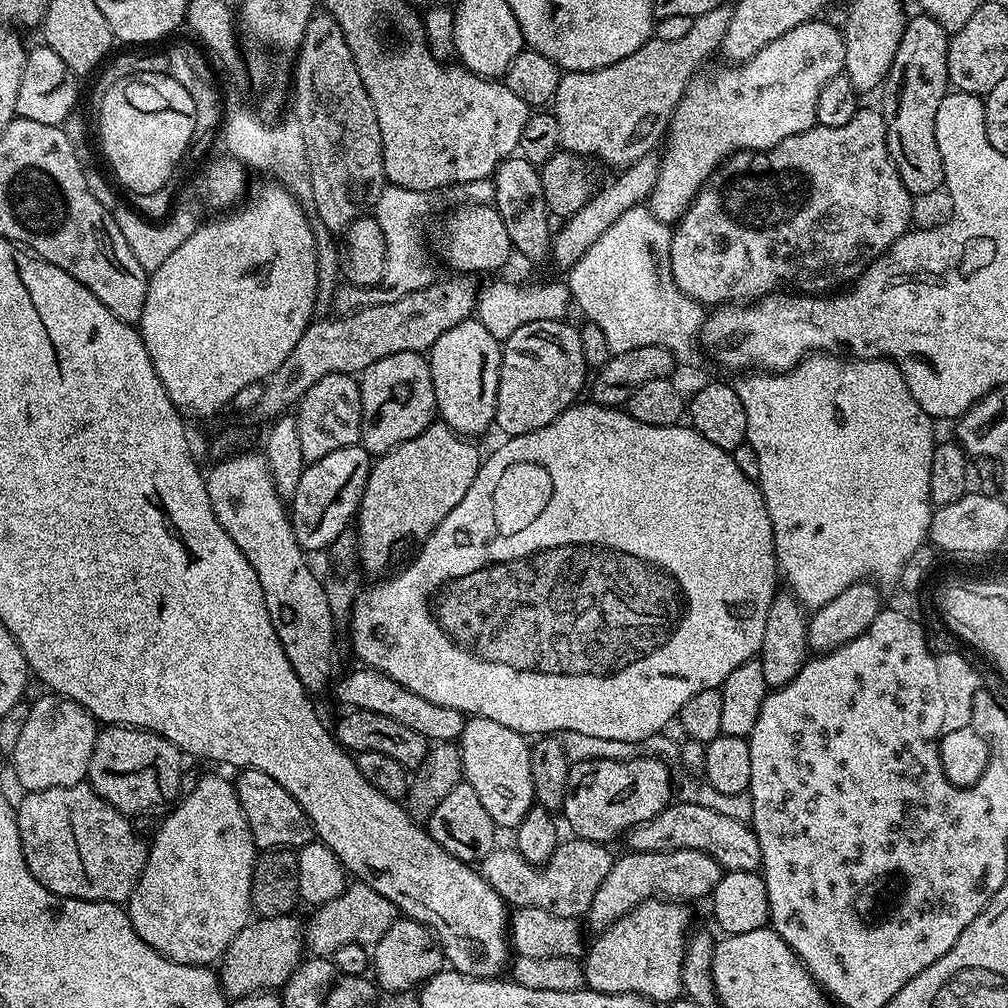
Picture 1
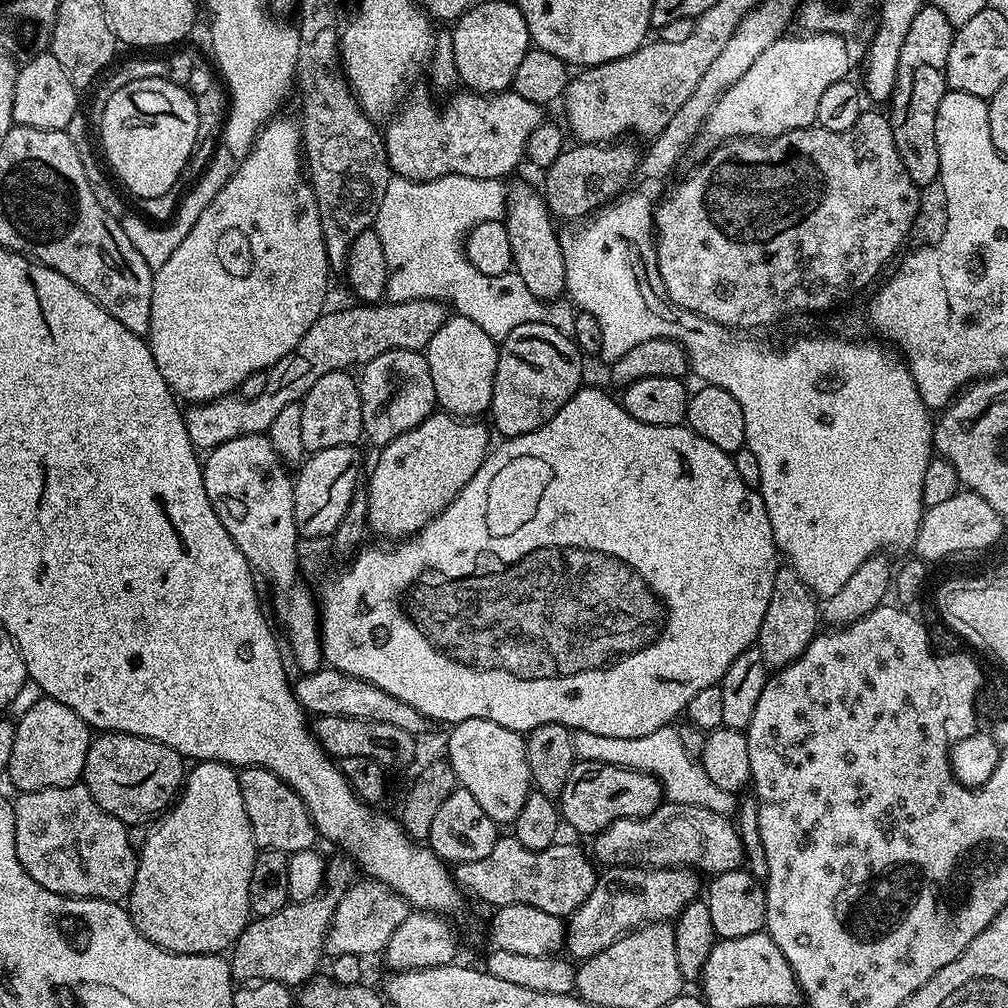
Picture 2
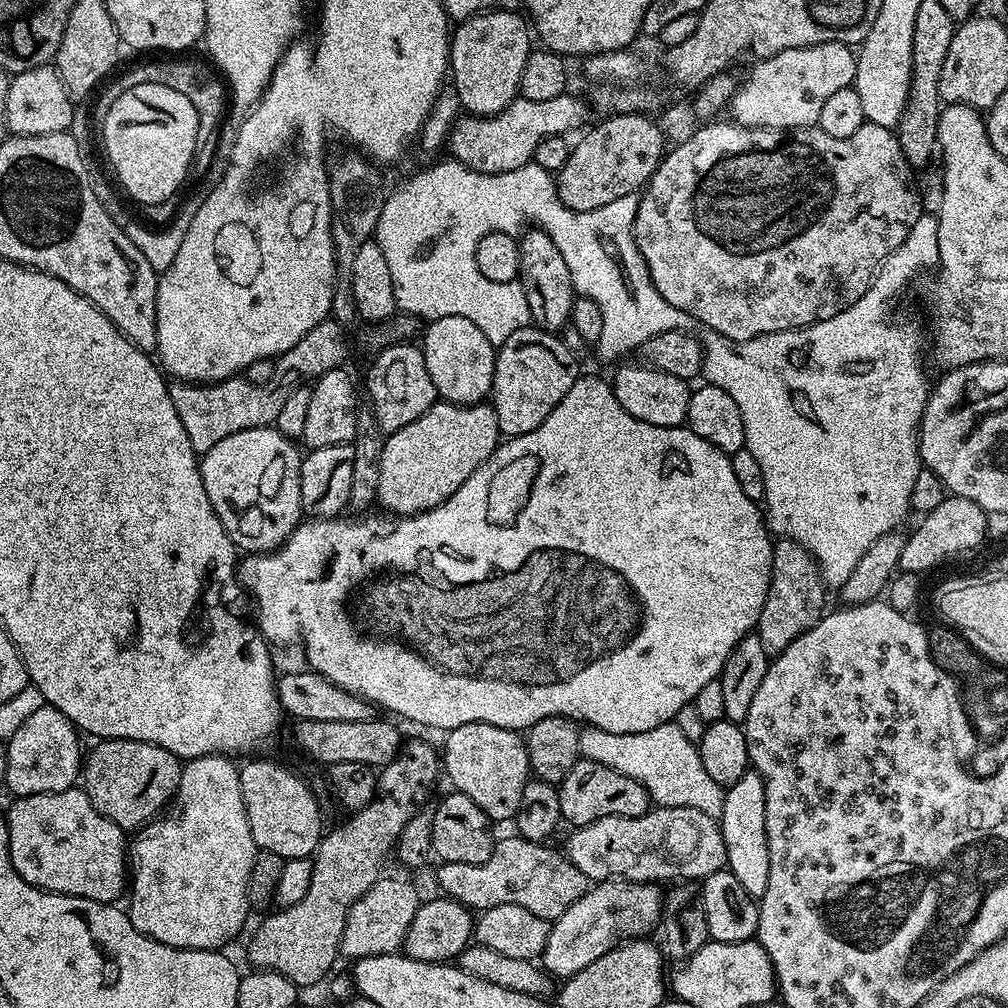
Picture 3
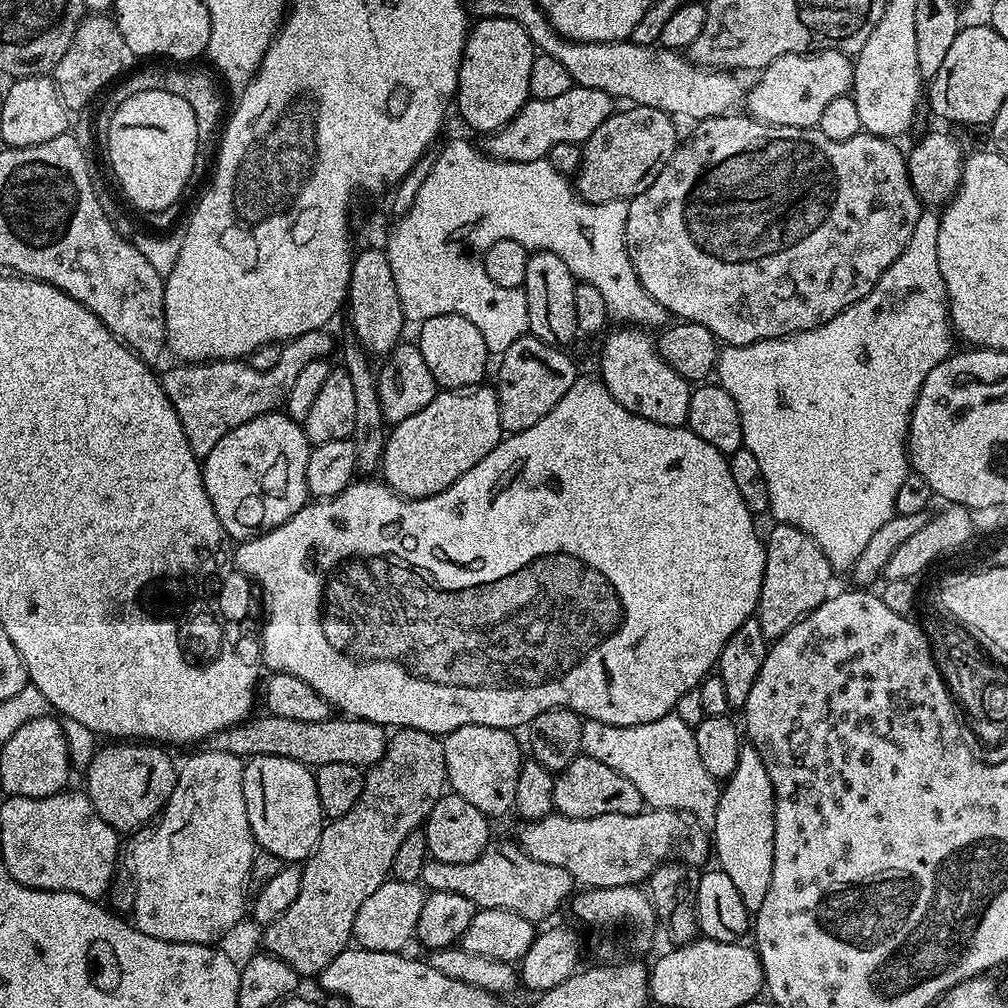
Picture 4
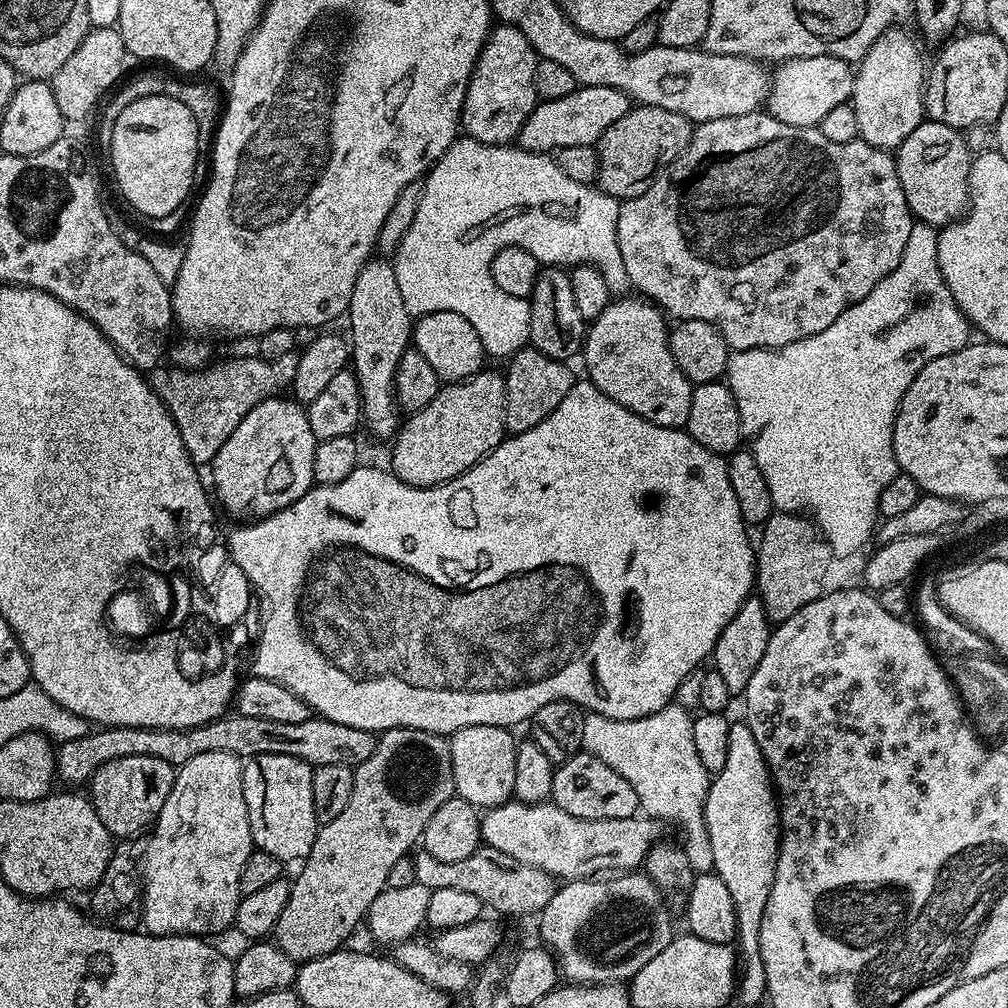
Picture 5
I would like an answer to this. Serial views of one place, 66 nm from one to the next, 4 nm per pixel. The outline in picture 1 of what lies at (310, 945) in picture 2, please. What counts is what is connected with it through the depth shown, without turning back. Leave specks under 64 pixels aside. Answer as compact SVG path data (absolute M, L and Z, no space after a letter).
M295 915L265 916L249 922L230 942L230 946L224 951L218 961L218 975L220 986L224 989L224 995L229 998L254 994L265 990L283 989L284 983L294 974L294 970L300 964L306 952L306 941L301 921L296 921Z

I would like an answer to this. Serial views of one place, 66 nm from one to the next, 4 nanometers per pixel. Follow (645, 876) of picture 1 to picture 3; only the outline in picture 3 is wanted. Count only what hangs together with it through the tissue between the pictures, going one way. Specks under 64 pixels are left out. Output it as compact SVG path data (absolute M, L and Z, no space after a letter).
M602 880L593 883L566 914L551 921L544 947L542 967L553 978L567 978L586 970L594 958L602 958L629 938L644 938L660 923L662 892L655 883L636 884L631 880Z

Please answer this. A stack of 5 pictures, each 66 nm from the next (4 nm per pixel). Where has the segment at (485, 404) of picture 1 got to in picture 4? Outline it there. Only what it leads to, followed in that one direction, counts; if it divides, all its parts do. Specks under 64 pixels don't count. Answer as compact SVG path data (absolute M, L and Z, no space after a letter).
M447 312L438 318L423 321L419 328L420 353L422 358L426 358L426 366L430 366L430 374L434 374L441 389L471 390L485 383L484 375L488 372L490 353L486 346L486 338L482 338L482 333L478 326L474 326L474 322L453 312Z

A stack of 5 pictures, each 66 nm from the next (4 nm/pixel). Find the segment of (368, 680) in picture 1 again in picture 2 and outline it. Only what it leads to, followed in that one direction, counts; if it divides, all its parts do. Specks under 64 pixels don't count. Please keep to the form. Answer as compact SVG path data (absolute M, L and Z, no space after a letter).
M321 666L317 672L305 672L295 681L294 691L298 702L305 712L313 717L345 716L346 718L362 718L374 722L390 722L390 726L398 726L398 730L406 730L413 734L421 734L430 727L428 717L418 710L406 706L402 698L394 698L373 684L367 684L362 678L340 672L337 668Z

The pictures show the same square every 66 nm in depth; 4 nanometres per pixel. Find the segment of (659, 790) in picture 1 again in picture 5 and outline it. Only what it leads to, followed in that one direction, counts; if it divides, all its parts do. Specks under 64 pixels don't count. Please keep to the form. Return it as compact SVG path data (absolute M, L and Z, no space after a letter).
M583 750L556 768L550 800L566 810L566 814L587 820L630 818L640 812L640 799L638 794L634 794L634 786L630 786L630 782L626 782L622 774L610 770L606 762L601 762L599 758L594 758Z

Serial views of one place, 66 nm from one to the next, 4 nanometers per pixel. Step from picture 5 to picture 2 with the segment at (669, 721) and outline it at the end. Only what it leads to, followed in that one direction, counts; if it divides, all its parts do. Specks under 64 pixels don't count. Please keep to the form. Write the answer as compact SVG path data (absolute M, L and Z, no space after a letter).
M675 727L659 728L654 734L642 738L605 738L602 734L590 734L590 730L575 730L572 734L577 761L602 762L619 768L633 768L655 776L662 789L662 796L669 804L702 806L702 810L714 810L714 814L731 817L738 808L737 793L727 792L706 775L699 759L686 754L682 738Z

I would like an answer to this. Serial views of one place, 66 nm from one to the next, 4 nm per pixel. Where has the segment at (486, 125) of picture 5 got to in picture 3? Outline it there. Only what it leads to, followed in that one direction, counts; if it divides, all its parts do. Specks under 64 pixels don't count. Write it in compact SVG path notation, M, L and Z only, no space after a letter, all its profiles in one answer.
M519 11L479 12L455 25L450 36L450 83L458 90L460 107L465 113L472 116L496 116L506 106L510 106L512 100L517 99L522 82L522 66L526 66L526 58L534 48L534 44L528 41L528 32L530 36L529 21Z

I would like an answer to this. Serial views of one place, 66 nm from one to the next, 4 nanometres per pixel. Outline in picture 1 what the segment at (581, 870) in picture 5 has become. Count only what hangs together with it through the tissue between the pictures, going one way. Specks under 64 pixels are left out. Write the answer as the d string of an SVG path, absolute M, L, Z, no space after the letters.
M669 803L668 807L663 808L652 820L631 829L626 836L627 847L633 852L702 850L719 862L721 869L730 872L761 871L762 846L758 846L758 838L748 824L726 818L726 814L718 814L718 810L710 810L706 806L676 803Z

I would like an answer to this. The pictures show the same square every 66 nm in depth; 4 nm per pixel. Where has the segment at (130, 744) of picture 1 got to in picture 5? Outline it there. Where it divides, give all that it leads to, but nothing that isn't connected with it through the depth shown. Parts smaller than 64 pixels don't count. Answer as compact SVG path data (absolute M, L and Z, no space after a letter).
M146 754L114 758L103 764L90 781L90 799L98 818L102 818L102 826L116 838L141 835L160 815L162 806L166 806L176 774L173 764Z

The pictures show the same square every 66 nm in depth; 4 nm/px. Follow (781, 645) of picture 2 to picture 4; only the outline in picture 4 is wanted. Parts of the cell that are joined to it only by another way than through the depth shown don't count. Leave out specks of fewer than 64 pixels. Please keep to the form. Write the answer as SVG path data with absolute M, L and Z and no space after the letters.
M776 524L773 532L764 540L766 554L766 570L762 574L762 590L760 600L756 603L754 619L762 626L765 640L777 640L794 622L798 622L806 614L810 614L830 595L828 587L832 584L834 569L826 554L807 536L789 524Z

